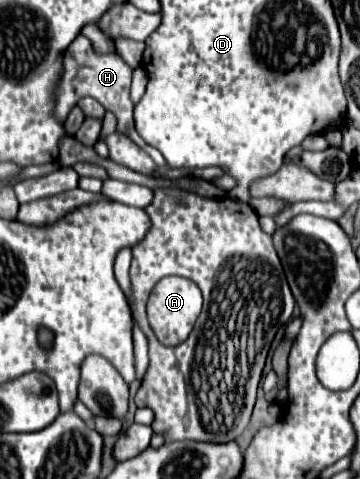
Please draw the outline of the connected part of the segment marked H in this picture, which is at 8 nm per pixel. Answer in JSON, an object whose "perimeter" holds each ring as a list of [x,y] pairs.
{"perimeter":[[[79,35],[67,47],[65,57],[63,57],[63,73],[61,73],[61,79],[59,79],[57,89],[55,89],[53,117],[63,125],[67,121],[67,115],[71,113],[71,109],[77,105],[77,101],[81,97],[89,95],[89,97],[97,99],[105,109],[109,109],[109,111],[113,111],[117,115],[117,129],[121,133],[129,135],[141,149],[145,149],[157,165],[165,165],[163,155],[155,147],[147,145],[135,129],[133,118],[134,104],[131,101],[131,95],[129,95],[129,89],[131,89],[131,71],[133,69],[127,67],[125,61],[117,53],[113,53],[113,55],[97,55],[91,49],[91,41],[85,35]]]}

